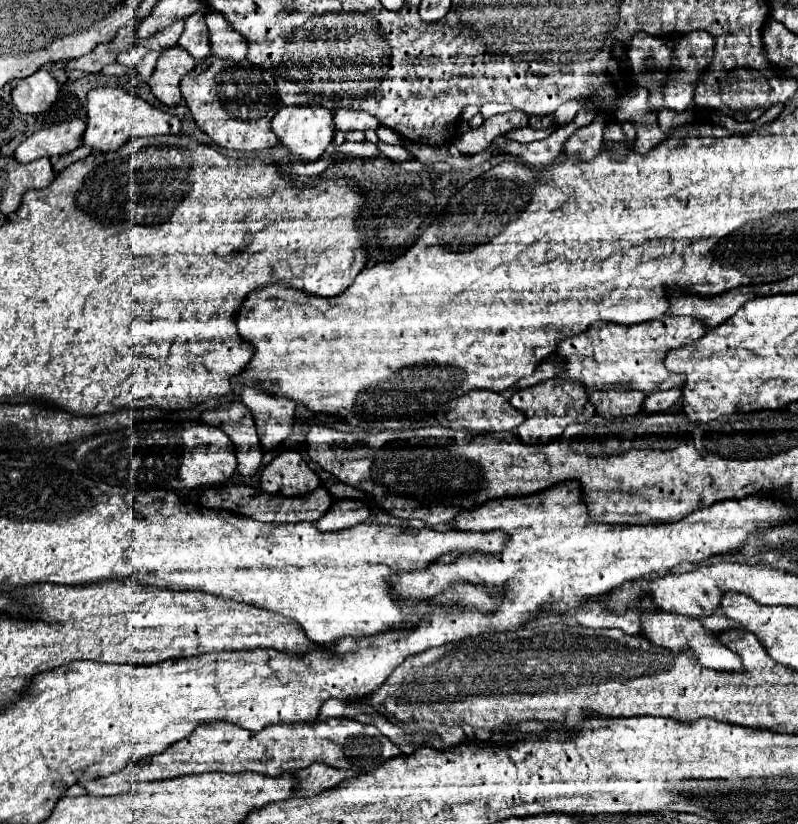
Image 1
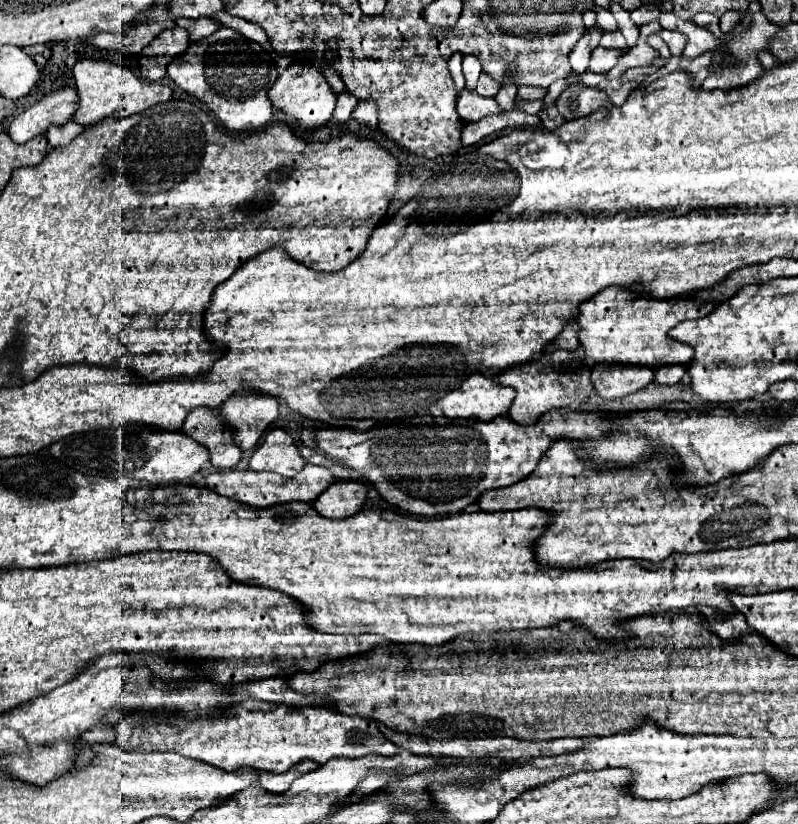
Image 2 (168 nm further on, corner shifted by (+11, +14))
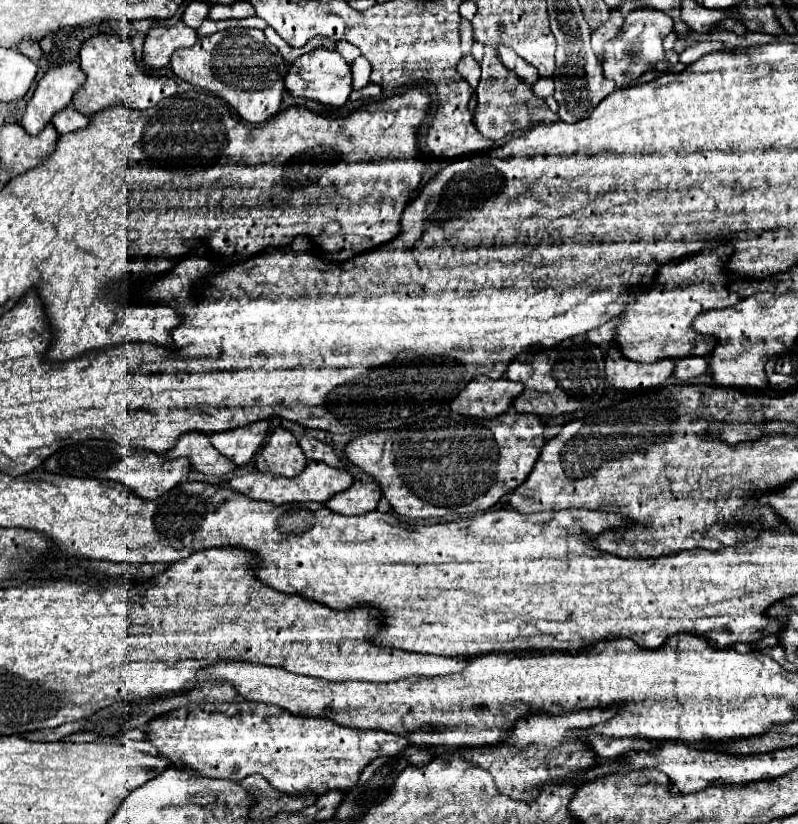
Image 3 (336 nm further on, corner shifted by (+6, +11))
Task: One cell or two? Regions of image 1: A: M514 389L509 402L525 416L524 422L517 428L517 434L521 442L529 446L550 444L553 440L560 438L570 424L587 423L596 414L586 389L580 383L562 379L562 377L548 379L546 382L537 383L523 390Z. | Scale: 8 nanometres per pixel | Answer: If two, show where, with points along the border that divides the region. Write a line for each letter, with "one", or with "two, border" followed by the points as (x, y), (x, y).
A: one

